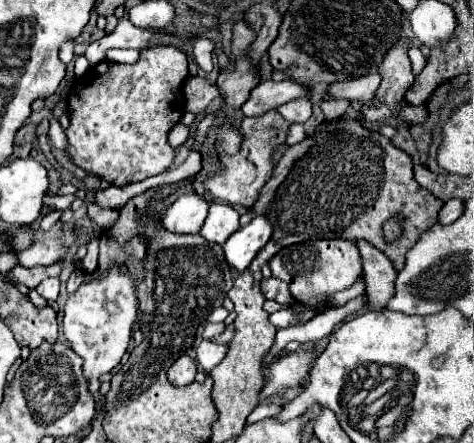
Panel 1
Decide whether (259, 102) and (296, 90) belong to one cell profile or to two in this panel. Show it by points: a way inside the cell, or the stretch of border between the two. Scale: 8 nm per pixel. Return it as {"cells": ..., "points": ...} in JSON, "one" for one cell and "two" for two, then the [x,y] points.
{"cells":"one","points":[[276,89]]}

